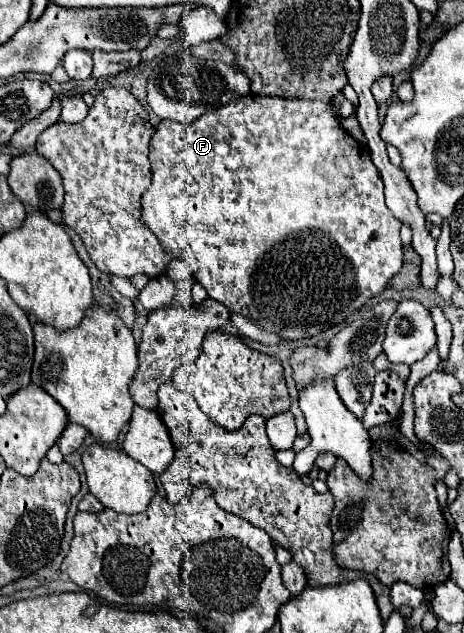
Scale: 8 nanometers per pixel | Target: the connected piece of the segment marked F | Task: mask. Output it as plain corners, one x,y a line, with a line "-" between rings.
249,95
233,99
233,103
227,103
217,111
209,111
209,115
201,115
201,119
197,119
197,123
193,125
181,125
177,121
161,121
151,137
149,161
153,181
151,187
141,197
141,219
145,221
145,225
161,241
165,251
169,251
175,259
181,259
189,265
191,273
205,287
211,299
229,307
231,313
243,315
263,331
277,333
281,339
299,341
315,337
321,331
327,331
329,327
343,323
357,309
361,309
371,297
379,295
387,287
389,279
403,265
403,251
399,237
399,229
403,223
385,205
381,175
371,161
371,151
365,143
351,137
339,125
329,105
323,101

